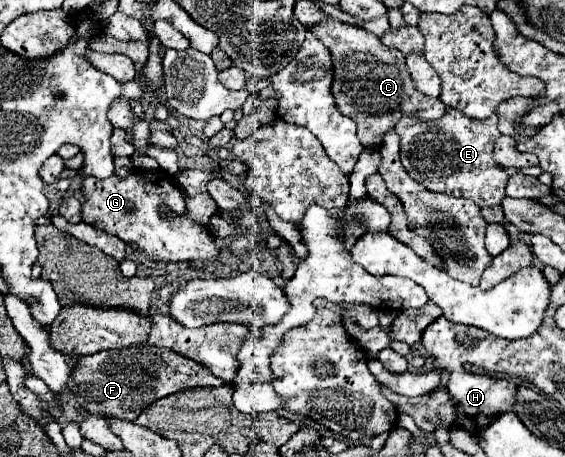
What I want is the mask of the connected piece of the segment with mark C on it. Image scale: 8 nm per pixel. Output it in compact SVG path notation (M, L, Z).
M325 18L313 26L315 36L333 54L333 96L339 110L357 124L357 134L363 146L377 148L385 130L393 128L403 116L417 116L421 120L435 120L445 114L441 98L427 98L415 90L409 72L405 70L405 56L395 48L387 48L379 38L359 26Z

